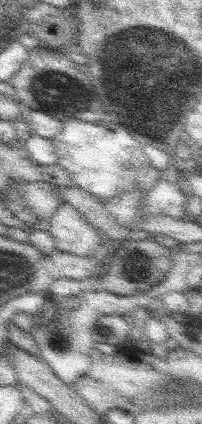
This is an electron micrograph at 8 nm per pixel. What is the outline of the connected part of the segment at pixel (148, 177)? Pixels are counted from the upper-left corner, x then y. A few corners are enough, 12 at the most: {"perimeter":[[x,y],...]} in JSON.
{"perimeter":[[65,118],[49,140],[77,188],[113,200],[161,178],[121,124]]}

